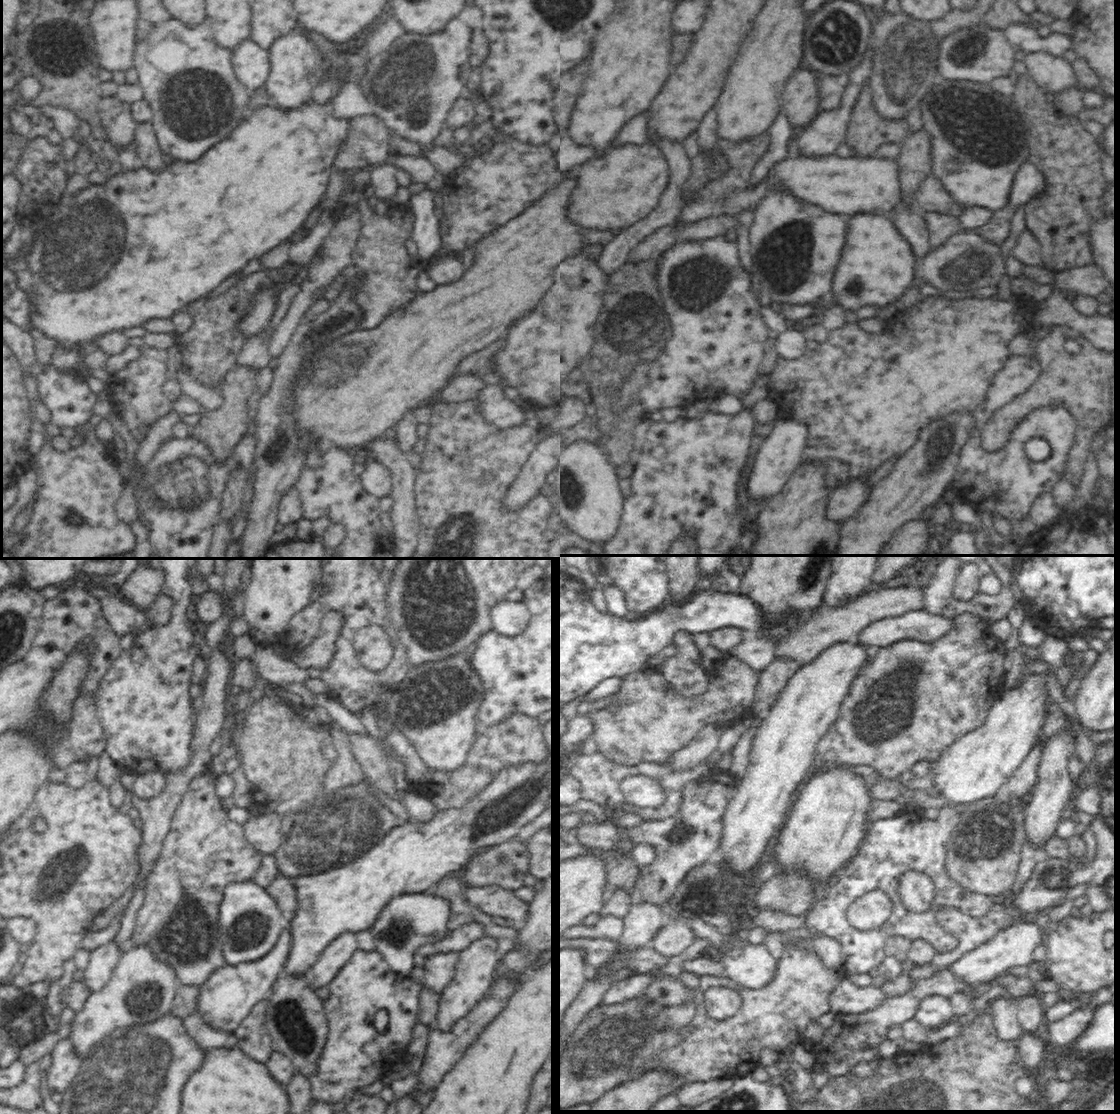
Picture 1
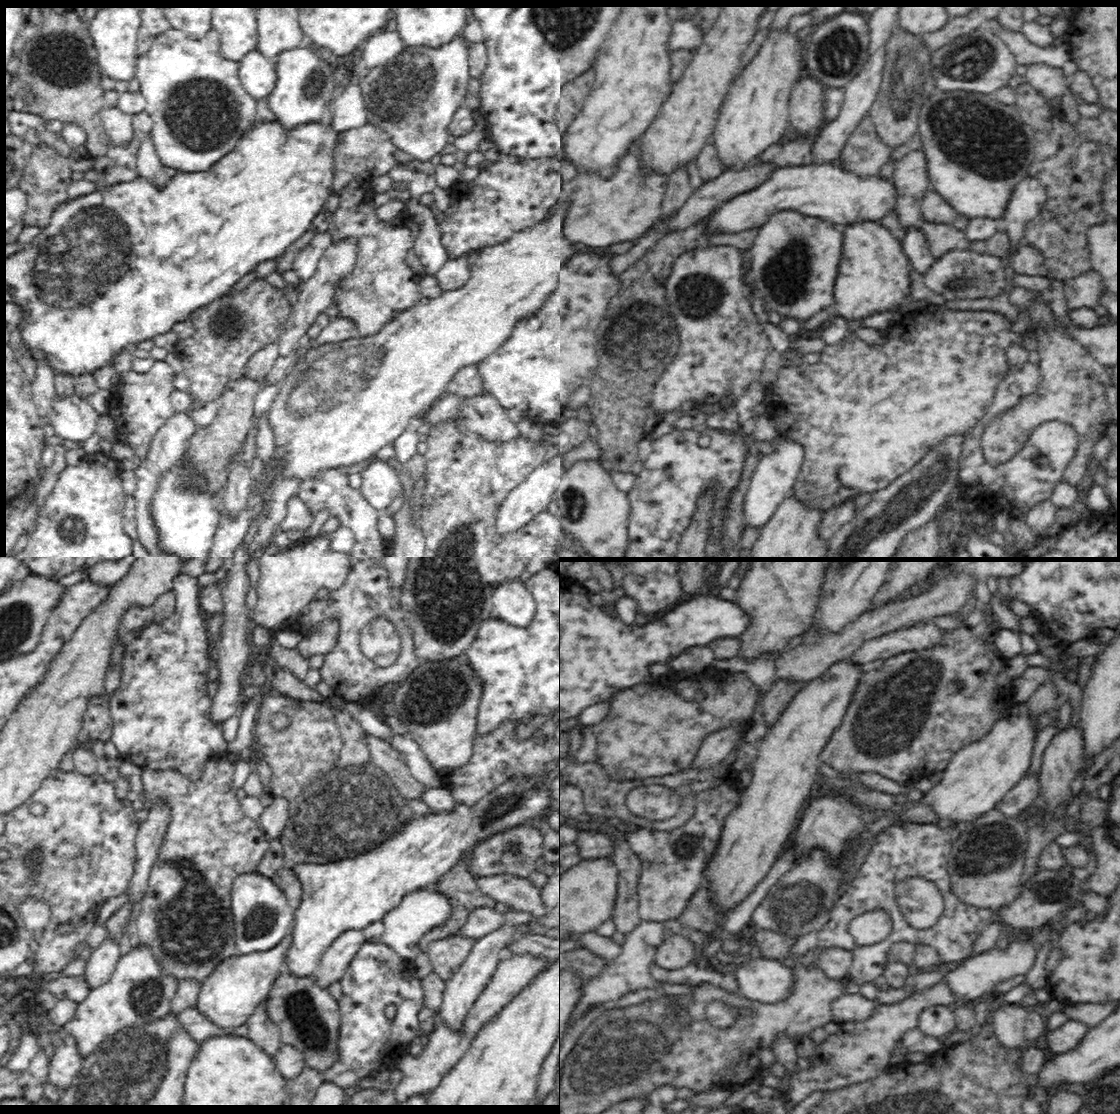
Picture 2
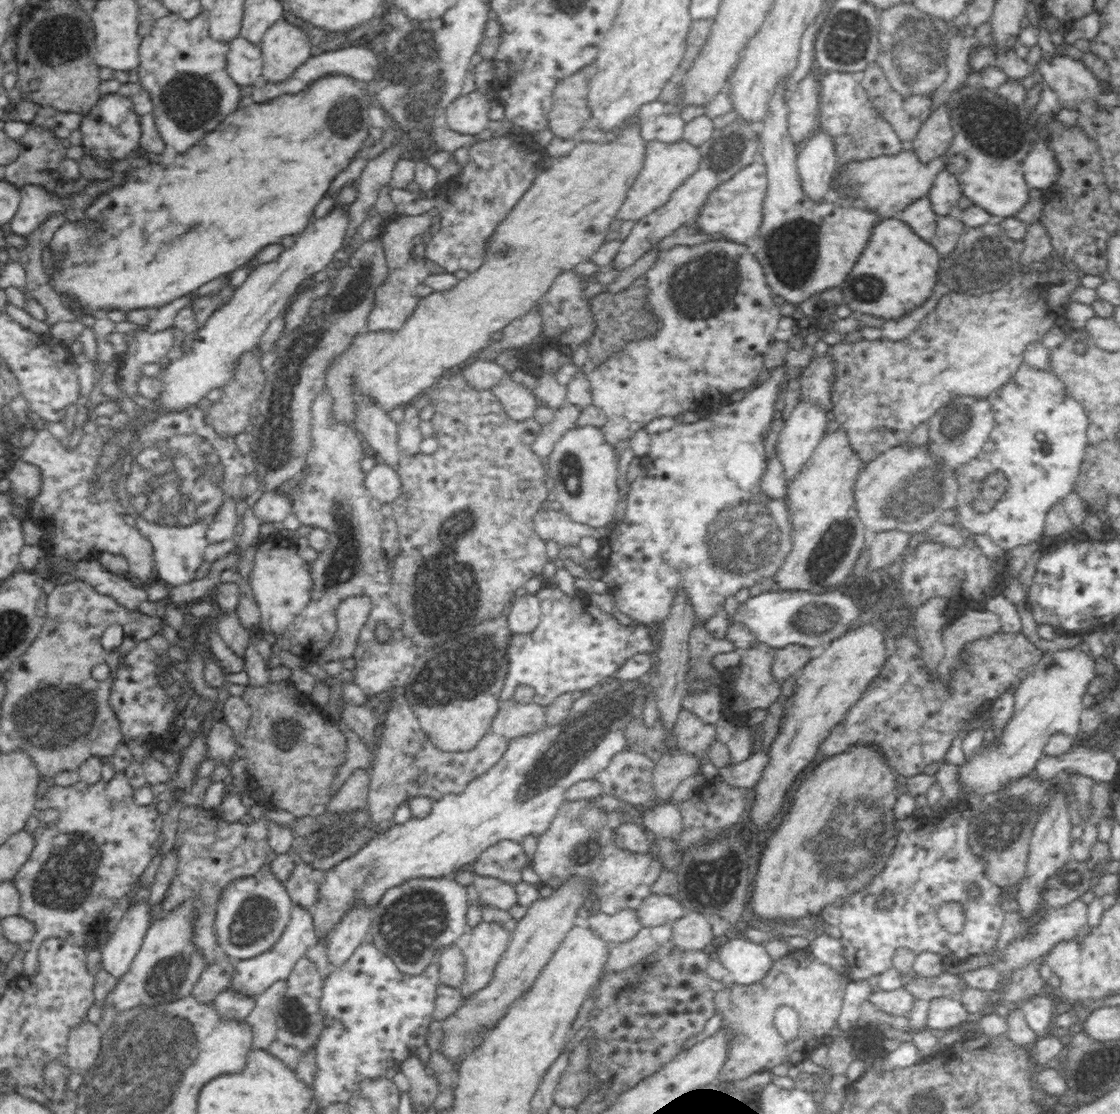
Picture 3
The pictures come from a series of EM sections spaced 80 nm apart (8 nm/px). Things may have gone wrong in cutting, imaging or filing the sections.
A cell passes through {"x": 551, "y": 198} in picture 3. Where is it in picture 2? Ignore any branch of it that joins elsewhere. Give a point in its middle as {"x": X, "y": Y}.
{"x": 360, "y": 393}

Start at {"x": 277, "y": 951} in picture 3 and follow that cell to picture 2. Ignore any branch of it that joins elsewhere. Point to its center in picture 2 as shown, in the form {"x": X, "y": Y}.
{"x": 229, "y": 998}

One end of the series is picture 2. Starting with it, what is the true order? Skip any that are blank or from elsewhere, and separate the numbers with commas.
2, 1, 3

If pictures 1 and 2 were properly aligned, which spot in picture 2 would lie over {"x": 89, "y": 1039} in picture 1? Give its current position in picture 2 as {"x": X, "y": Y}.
{"x": 98, "y": 1028}

